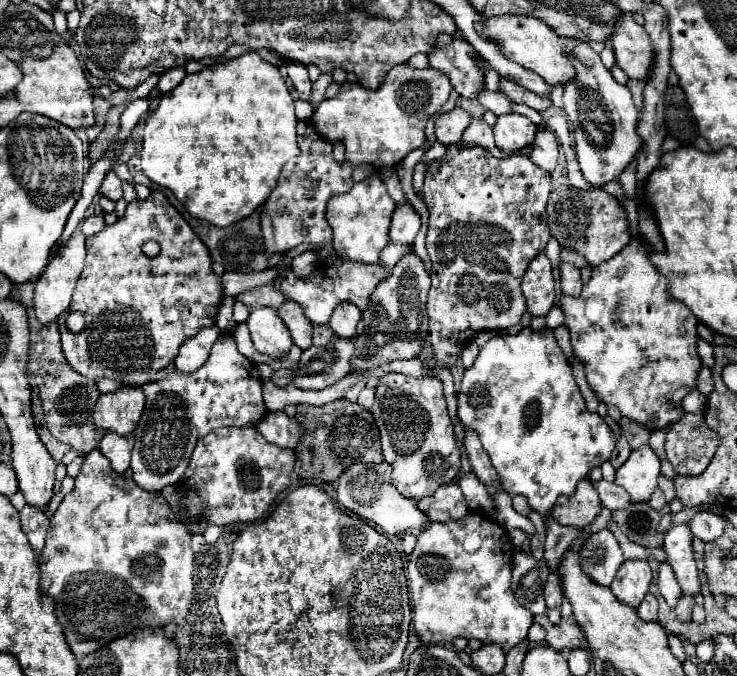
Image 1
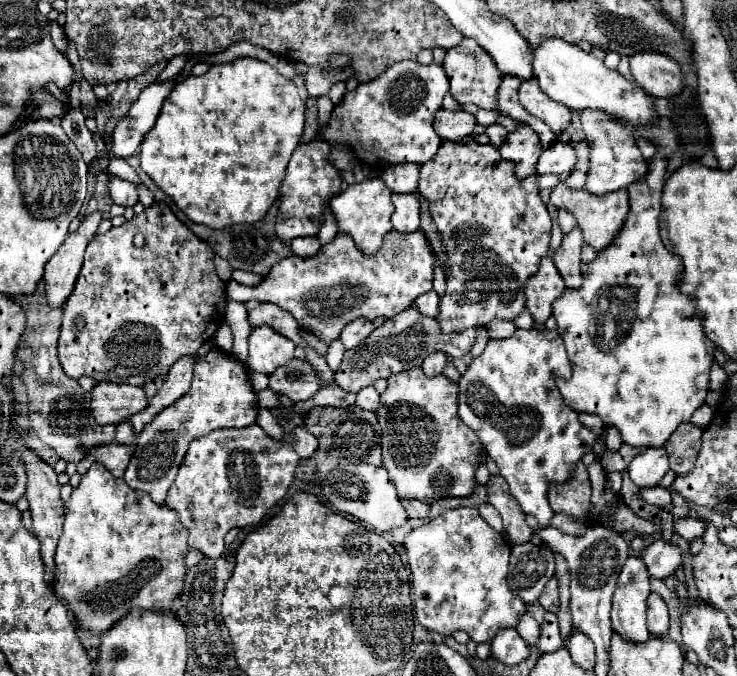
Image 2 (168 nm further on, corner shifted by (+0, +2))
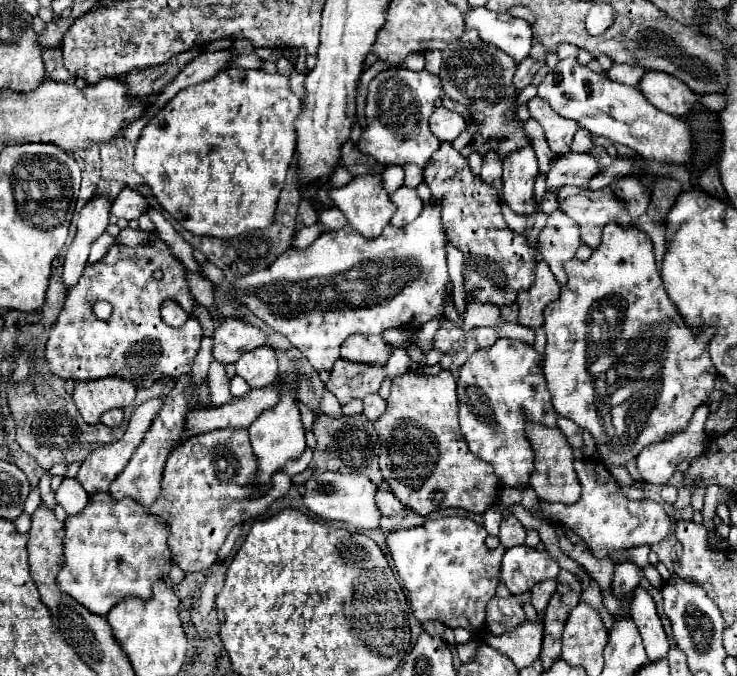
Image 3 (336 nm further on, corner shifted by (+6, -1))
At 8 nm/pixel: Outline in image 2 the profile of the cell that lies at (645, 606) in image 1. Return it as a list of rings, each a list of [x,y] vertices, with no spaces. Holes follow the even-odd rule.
[[[651,594],[647,600],[647,628],[655,638],[667,638],[669,614],[667,604],[659,594]]]

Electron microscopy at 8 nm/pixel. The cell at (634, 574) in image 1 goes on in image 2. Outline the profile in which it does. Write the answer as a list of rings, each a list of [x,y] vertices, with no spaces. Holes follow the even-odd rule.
[[[629,556],[613,592],[613,608],[611,608],[611,628],[627,642],[647,642],[649,630],[645,626],[645,610],[649,576],[643,560],[639,556]]]

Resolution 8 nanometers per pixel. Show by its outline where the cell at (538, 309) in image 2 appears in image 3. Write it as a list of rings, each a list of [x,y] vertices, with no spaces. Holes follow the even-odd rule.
[[[541,259],[535,269],[535,283],[527,291],[519,291],[519,323],[531,329],[543,325],[543,309],[559,297],[559,283],[549,271],[547,263]]]

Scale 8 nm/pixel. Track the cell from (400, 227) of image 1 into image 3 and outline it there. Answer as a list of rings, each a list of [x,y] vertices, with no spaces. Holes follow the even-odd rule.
[[[401,187],[401,189],[397,189],[397,191],[391,195],[391,201],[393,201],[395,207],[397,207],[395,215],[391,217],[391,225],[393,225],[393,227],[405,227],[405,225],[409,225],[413,219],[417,219],[417,215],[419,215],[421,209],[423,209],[423,203],[421,203],[421,199],[417,197],[415,189]]]

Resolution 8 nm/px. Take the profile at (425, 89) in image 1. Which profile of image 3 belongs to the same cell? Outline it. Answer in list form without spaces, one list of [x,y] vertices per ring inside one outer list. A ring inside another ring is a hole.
[[[393,67],[381,71],[369,83],[365,105],[365,129],[357,143],[359,151],[373,157],[383,167],[389,165],[419,165],[425,167],[433,151],[439,147],[439,139],[429,131],[429,115],[435,109],[435,101],[441,97],[441,79],[427,69],[409,71],[405,67]]]

